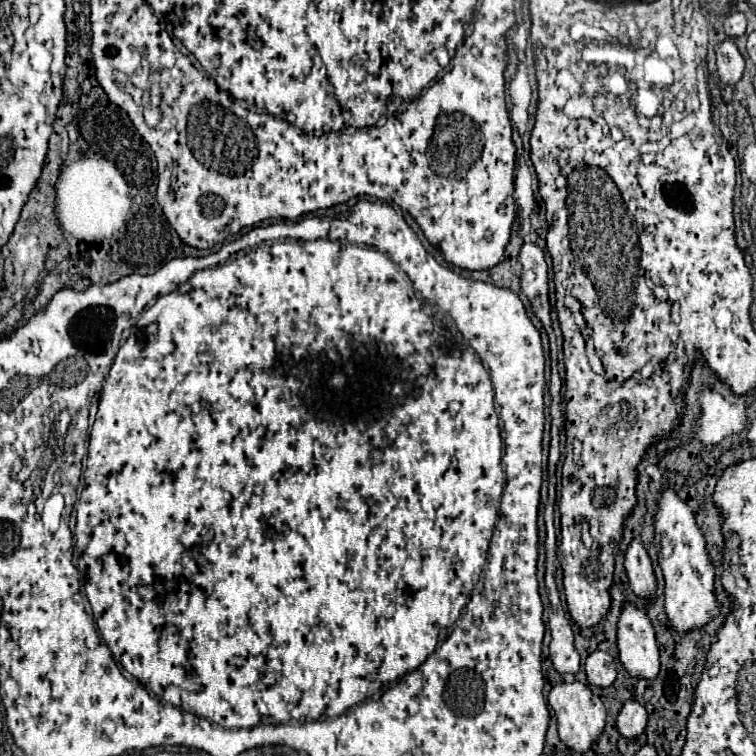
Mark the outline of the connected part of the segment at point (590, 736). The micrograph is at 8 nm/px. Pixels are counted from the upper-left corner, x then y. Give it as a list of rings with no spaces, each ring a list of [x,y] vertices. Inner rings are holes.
[[[574,680],[574,682],[562,682],[554,686],[550,690],[548,702],[558,718],[560,740],[574,752],[588,752],[606,726],[606,708],[602,700],[596,694],[592,694],[592,690],[586,684]]]

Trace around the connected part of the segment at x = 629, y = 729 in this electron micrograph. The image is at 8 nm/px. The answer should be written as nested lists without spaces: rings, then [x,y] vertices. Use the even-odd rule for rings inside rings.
[[[628,700],[616,718],[616,728],[620,736],[624,736],[626,740],[634,740],[644,732],[646,722],[648,722],[646,710],[636,700]]]

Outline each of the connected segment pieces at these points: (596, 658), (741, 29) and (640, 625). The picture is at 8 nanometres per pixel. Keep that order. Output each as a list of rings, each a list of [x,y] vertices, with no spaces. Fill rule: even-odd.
[[[592,652],[584,664],[588,682],[600,688],[608,688],[616,680],[616,664],[608,652]]]
[[[736,12],[726,18],[724,22],[724,32],[728,38],[738,38],[746,32],[746,16],[742,12]]]
[[[624,606],[618,622],[620,662],[634,678],[656,680],[660,670],[660,652],[654,628],[644,610]]]

